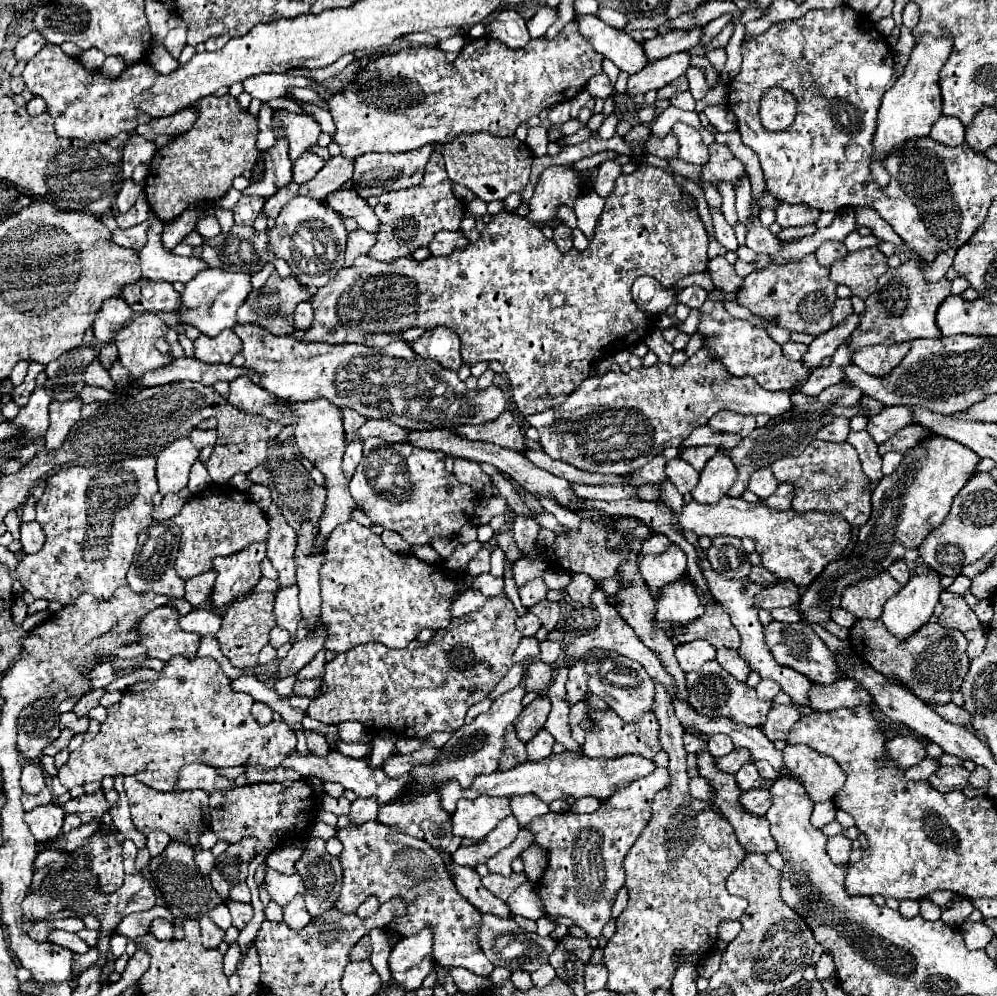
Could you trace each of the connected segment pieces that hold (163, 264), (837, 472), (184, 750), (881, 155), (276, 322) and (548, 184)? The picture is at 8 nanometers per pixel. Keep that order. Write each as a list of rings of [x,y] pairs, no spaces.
[[[155,218],[147,231],[147,245],[137,251],[141,259],[141,277],[169,283],[189,283],[199,271],[207,269],[207,263],[197,257],[179,257],[163,249],[162,233],[164,224]]]
[[[815,439],[801,455],[779,459],[771,465],[771,469],[779,483],[789,481],[797,487],[797,495],[793,497],[795,511],[841,513],[851,527],[861,527],[867,523],[871,513],[871,481],[863,473],[857,451],[849,443],[831,443]]]
[[[171,657],[165,667],[159,671],[159,679],[157,681],[139,681],[139,683],[133,683],[131,687],[125,689],[123,697],[119,703],[107,707],[107,721],[101,725],[101,731],[99,735],[93,739],[93,741],[87,741],[83,743],[77,751],[71,753],[69,761],[59,769],[59,781],[63,787],[67,789],[73,789],[75,785],[85,785],[85,783],[91,783],[91,781],[101,781],[103,777],[109,777],[113,773],[121,773],[121,775],[133,775],[137,777],[141,783],[149,785],[151,789],[159,789],[163,793],[167,791],[173,791],[173,783],[177,783],[177,775],[179,775],[179,769],[187,763],[205,763],[205,765],[213,765],[213,767],[239,767],[239,765],[245,765],[245,767],[255,767],[255,765],[263,765],[263,767],[277,767],[281,765],[281,761],[285,757],[289,757],[289,753],[295,753],[295,745],[297,745],[297,737],[293,733],[293,729],[285,723],[285,721],[279,721],[279,725],[259,725],[253,715],[251,715],[251,705],[255,703],[255,699],[249,695],[249,693],[237,693],[233,691],[231,687],[231,681],[229,677],[223,673],[221,665],[215,661],[215,659],[209,659],[209,657],[203,657],[203,659],[183,659],[183,657]]]
[[[921,35],[917,39],[909,61],[903,69],[903,75],[897,79],[897,83],[883,95],[883,103],[879,109],[877,117],[877,131],[875,131],[875,153],[873,153],[873,163],[871,171],[873,177],[879,185],[889,183],[889,173],[883,169],[883,159],[903,145],[907,139],[917,139],[917,137],[927,137],[931,131],[931,125],[941,117],[941,91],[939,91],[939,71],[949,59],[953,49],[953,35]]]
[[[273,273],[265,287],[261,291],[251,291],[251,295],[247,297],[247,301],[239,307],[237,311],[237,321],[239,323],[257,323],[257,325],[263,325],[267,331],[271,331],[273,335],[285,335],[289,331],[293,331],[293,313],[295,313],[295,307],[297,303],[303,303],[303,301],[311,301],[311,293],[301,285],[297,283],[295,277],[279,277],[277,273]]]
[[[573,165],[563,167],[547,167],[535,185],[535,193],[529,201],[527,219],[537,225],[551,223],[557,217],[557,209],[561,205],[573,207],[573,201],[583,193],[581,173],[573,169]]]

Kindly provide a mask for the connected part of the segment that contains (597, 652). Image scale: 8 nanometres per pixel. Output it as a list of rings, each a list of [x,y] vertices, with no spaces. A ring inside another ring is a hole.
[[[589,649],[579,659],[585,659],[585,673],[589,675],[589,681],[587,681],[589,691],[593,695],[601,697],[623,721],[633,723],[643,713],[651,711],[655,687],[653,687],[651,677],[643,669],[643,665],[639,665],[637,661],[631,661],[619,653],[605,651],[605,649]]]

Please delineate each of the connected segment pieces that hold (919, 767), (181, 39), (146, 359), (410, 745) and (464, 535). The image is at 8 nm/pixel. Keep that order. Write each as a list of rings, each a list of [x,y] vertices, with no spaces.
[[[927,757],[927,759],[923,759],[921,763],[917,763],[915,767],[909,767],[909,769],[905,771],[905,777],[907,777],[907,779],[913,779],[913,781],[923,781],[923,779],[929,779],[929,775],[933,775],[939,767],[941,767],[941,765],[939,765],[937,759]]]
[[[179,25],[177,29],[171,29],[163,43],[165,43],[167,51],[171,53],[171,57],[173,57],[173,59],[179,59],[181,51],[183,51],[183,47],[185,47],[185,27]]]
[[[143,313],[115,335],[119,361],[131,371],[133,379],[173,361],[171,355],[161,355],[153,345],[157,339],[165,337],[163,329],[163,319],[159,319],[155,313]]]
[[[399,738],[395,746],[399,755],[407,755],[419,750],[424,743],[424,739],[405,739]]]
[[[470,523],[465,524],[457,535],[457,539],[460,544],[475,541],[477,539],[476,527]]]

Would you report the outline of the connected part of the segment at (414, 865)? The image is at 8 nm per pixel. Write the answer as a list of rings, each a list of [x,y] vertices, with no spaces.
[[[375,821],[359,827],[347,825],[345,829],[337,831],[337,839],[343,843],[343,887],[335,909],[341,913],[355,913],[361,899],[371,895],[379,897],[381,903],[393,897],[403,897],[407,903],[407,915],[397,917],[387,929],[401,937],[409,937],[419,933],[423,927],[431,927],[433,959],[441,967],[463,967],[481,977],[487,977],[493,971],[493,963],[485,957],[475,939],[481,913],[455,889],[453,877],[449,877],[441,859],[441,851],[435,851],[421,839],[399,833],[397,829]]]

